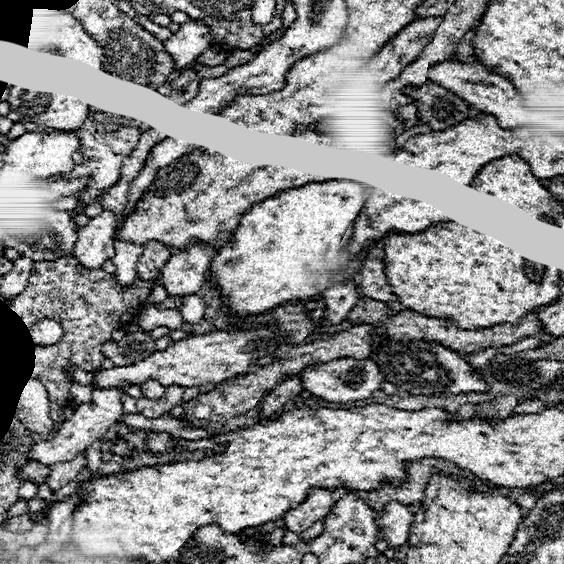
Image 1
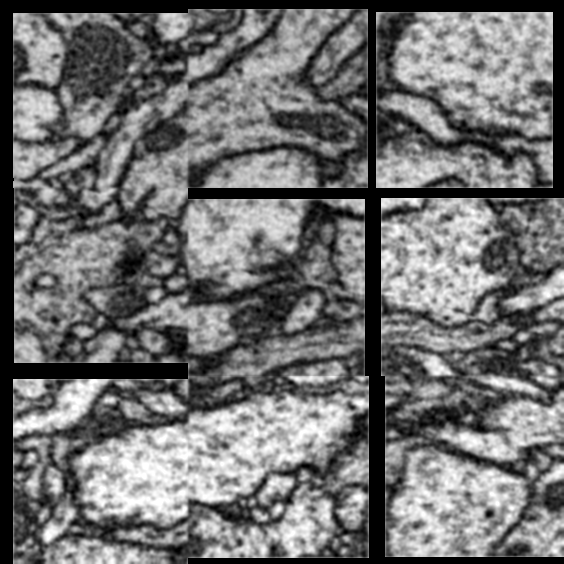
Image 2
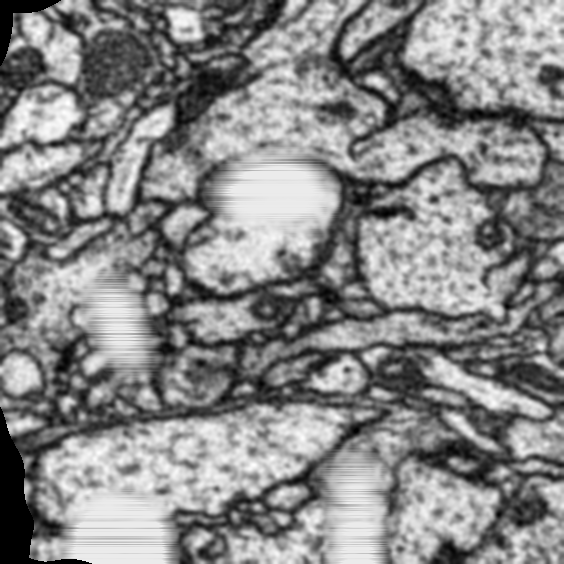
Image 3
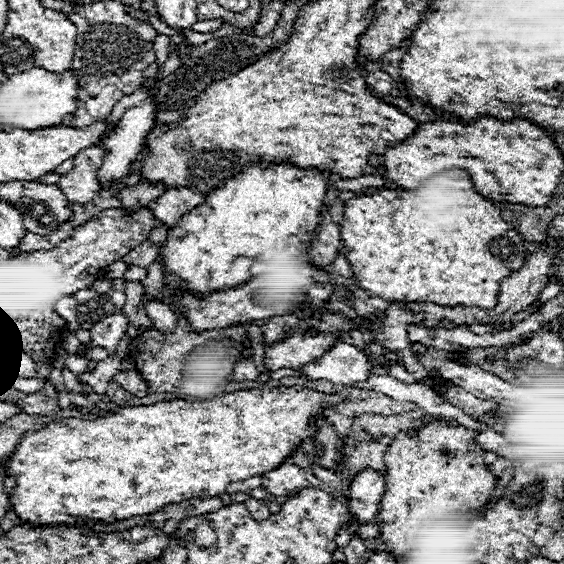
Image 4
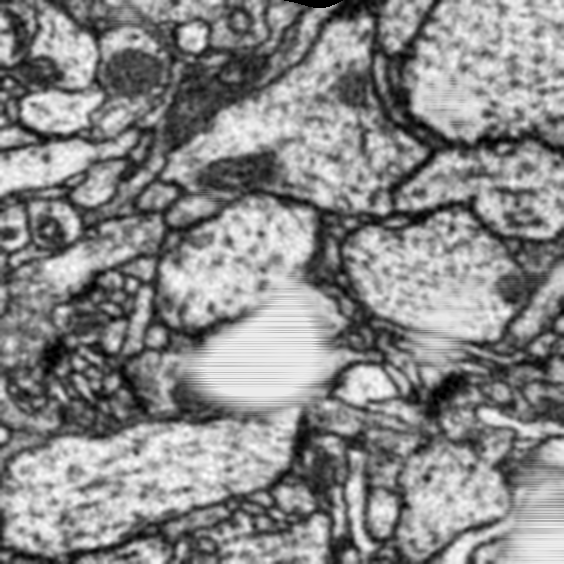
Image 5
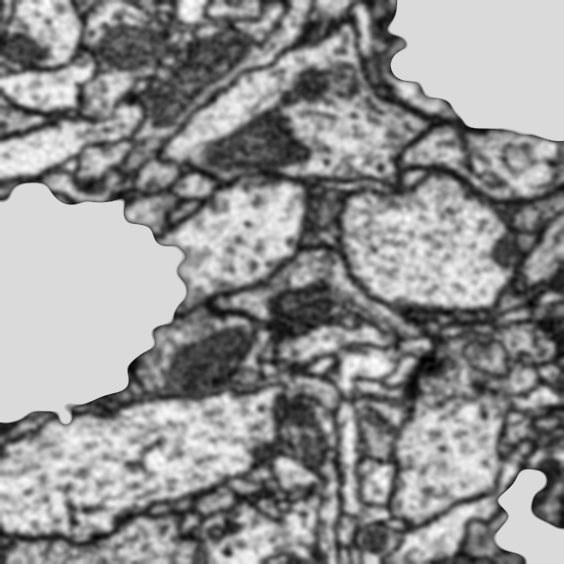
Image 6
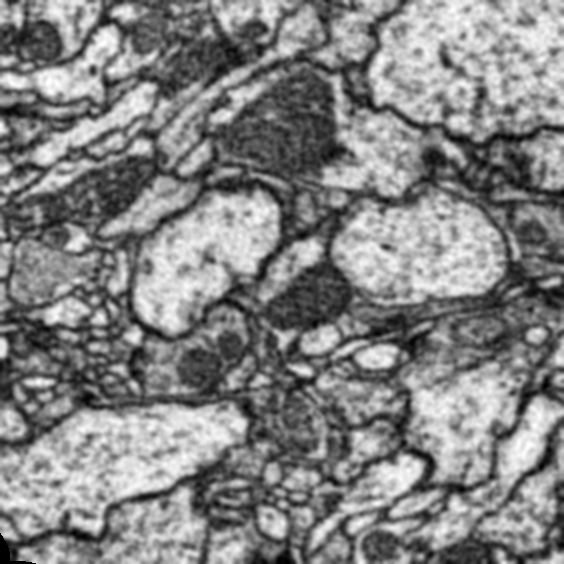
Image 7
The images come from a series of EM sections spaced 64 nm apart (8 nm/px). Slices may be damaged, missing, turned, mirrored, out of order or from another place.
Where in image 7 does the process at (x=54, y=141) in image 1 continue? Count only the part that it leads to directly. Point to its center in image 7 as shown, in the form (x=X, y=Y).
(x=84, y=76)

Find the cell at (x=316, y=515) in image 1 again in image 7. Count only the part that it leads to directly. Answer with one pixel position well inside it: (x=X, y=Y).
(x=298, y=479)

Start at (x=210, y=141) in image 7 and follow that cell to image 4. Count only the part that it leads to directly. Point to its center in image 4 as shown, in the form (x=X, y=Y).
(x=176, y=202)

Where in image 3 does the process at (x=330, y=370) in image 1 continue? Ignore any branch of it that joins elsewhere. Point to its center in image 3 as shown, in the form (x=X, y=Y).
(x=346, y=376)

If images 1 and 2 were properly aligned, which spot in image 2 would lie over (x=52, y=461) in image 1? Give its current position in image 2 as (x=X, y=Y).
(x=53, y=425)

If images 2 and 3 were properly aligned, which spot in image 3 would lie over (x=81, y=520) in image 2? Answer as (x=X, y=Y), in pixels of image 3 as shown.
(x=50, y=520)

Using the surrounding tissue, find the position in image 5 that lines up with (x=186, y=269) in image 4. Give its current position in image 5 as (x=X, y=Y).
(x=190, y=290)

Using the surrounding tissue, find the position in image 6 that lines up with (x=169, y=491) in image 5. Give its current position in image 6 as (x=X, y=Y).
(x=169, y=476)

